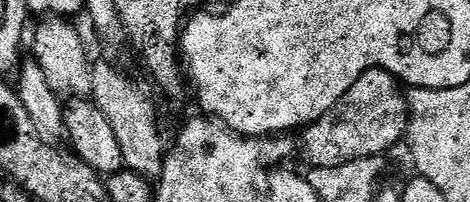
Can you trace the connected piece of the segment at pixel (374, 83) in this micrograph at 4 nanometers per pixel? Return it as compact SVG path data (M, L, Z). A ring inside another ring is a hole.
M376 66L358 77L336 105L334 118L307 126L302 137L302 155L311 168L344 166L354 159L383 156L407 134L408 105L401 84L392 73Z

